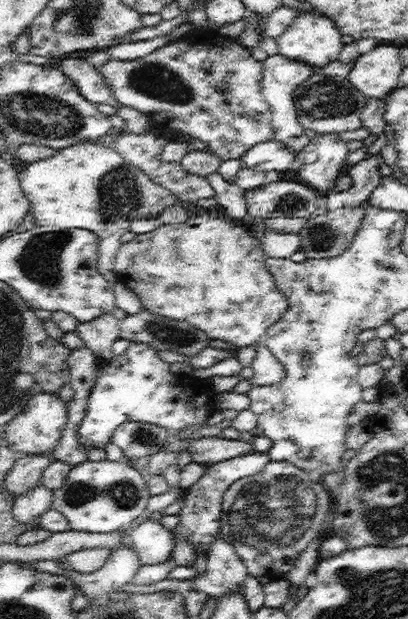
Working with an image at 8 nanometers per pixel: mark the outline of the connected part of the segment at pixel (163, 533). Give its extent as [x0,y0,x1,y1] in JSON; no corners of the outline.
[129,518,177,565]

